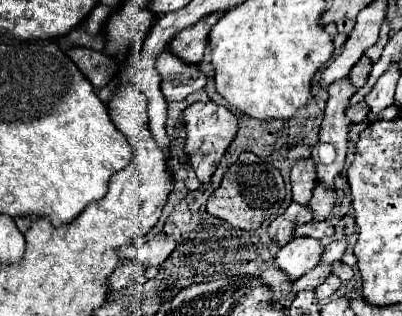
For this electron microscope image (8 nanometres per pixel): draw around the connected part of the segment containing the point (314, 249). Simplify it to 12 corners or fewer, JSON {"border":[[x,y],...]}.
{"border":[[297,237],[275,263],[295,281],[317,267],[319,239]]}

